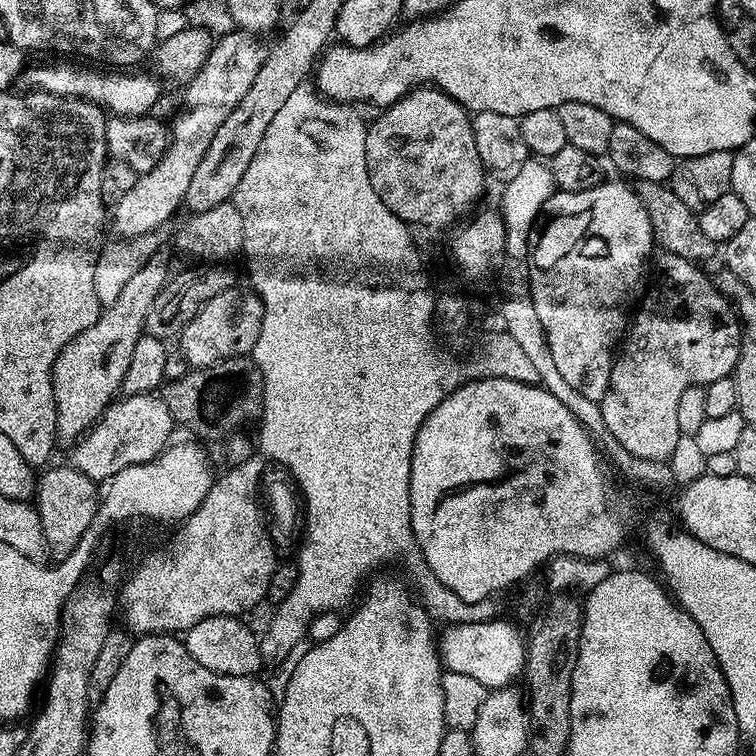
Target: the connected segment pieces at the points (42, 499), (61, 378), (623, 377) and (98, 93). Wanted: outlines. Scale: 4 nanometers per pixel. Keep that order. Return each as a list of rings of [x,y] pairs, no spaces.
[[[51,468],[47,469],[49,472],[45,476],[39,477],[34,507],[40,519],[44,541],[48,543],[48,552],[56,555],[56,558],[63,558],[70,554],[70,550],[74,550],[74,546],[78,546],[82,534],[86,534],[90,527],[90,522],[94,522],[98,484],[77,468]]]
[[[158,250],[151,258],[133,274],[126,286],[118,289],[116,296],[101,311],[98,322],[73,338],[61,350],[54,366],[52,367],[52,385],[54,386],[54,402],[56,403],[56,435],[61,441],[75,442],[96,425],[102,413],[108,409],[121,395],[126,378],[126,369],[130,367],[130,358],[134,355],[134,342],[145,335],[144,323],[149,306],[154,303],[154,298],[168,285],[170,271],[168,272],[168,256],[164,250]]]
[[[660,252],[655,257],[654,266],[655,262],[656,281],[648,293],[643,293],[638,311],[615,353],[609,385],[599,405],[606,430],[610,430],[610,434],[614,434],[614,438],[634,454],[634,458],[668,462],[681,436],[678,398],[682,398],[682,393],[690,390],[690,386],[707,386],[710,382],[718,382],[718,378],[731,376],[740,361],[742,325],[728,297],[720,295],[715,283],[704,277],[700,269],[703,267],[669,252]]]
[[[60,62],[64,64],[40,64],[37,68],[29,67],[27,71],[23,73],[23,83],[28,83],[27,86],[32,90],[39,90],[42,92],[49,92],[55,96],[73,96],[75,100],[89,100],[91,104],[99,104],[101,108],[107,110],[109,113],[118,116],[130,116],[138,117],[153,111],[152,107],[156,104],[156,99],[160,96],[160,84],[159,79],[151,80],[148,76],[128,76],[132,74],[121,74],[116,70],[108,70],[103,76],[100,72],[91,72],[88,68],[75,68],[75,63],[72,62]]]

